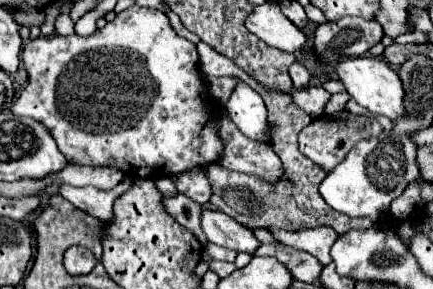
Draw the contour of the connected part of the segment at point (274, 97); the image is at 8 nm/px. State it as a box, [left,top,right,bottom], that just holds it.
[197,42,375,234]

